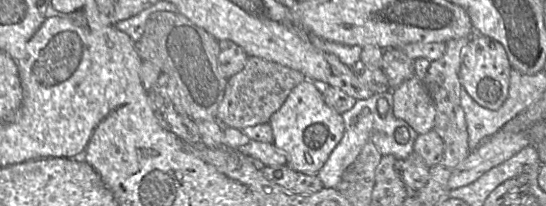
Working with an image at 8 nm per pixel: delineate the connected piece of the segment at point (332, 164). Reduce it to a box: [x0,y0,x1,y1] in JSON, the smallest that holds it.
[317,89,418,188]

